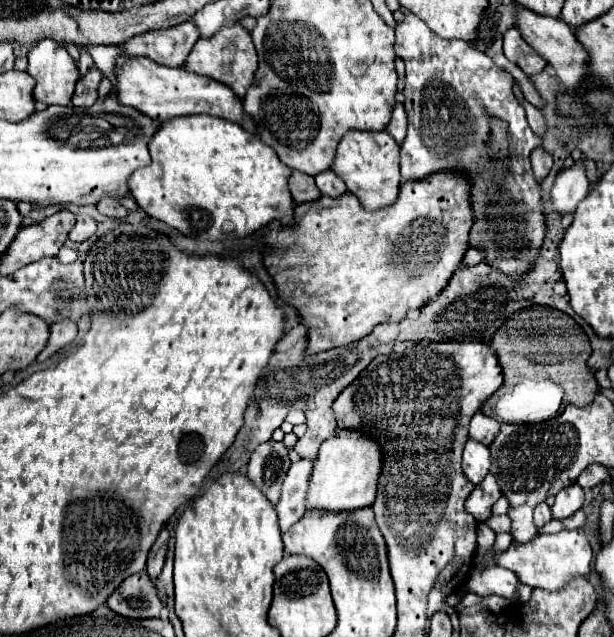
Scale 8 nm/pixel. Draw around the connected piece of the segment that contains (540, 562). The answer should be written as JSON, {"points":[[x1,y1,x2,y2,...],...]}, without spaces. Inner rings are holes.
{"points":[[584,529,578,531,560,531,554,535,538,535,526,545,512,543,504,553,498,555,498,565,514,571,520,577,520,583,530,587,540,587,546,591,558,591,576,577,588,577,592,571,594,551,586,537]]}

